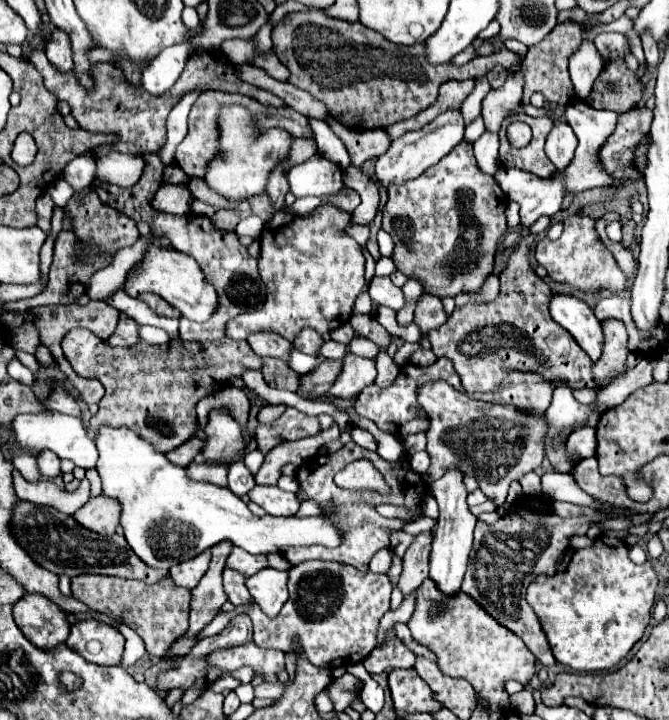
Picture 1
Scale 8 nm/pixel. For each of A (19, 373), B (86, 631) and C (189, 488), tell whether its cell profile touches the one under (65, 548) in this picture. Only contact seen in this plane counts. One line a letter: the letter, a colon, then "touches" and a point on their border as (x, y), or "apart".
A: apart
B: apart
C: touches (139, 557)

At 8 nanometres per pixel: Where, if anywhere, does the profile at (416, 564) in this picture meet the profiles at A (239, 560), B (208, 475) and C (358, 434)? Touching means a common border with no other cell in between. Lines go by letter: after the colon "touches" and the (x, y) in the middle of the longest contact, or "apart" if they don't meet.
A: apart
B: apart
C: apart

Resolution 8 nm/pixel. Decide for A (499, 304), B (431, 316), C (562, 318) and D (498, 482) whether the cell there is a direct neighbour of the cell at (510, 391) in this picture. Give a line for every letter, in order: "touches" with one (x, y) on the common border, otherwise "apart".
A: touches (506, 376)
B: apart
C: apart
D: touches (514, 405)

